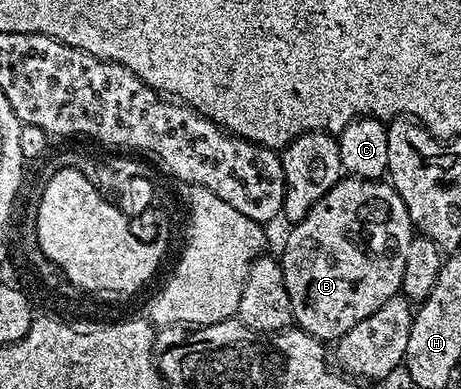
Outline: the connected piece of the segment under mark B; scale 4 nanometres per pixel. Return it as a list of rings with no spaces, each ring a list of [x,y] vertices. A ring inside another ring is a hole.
[[[344,176],[313,205],[313,211],[309,211],[303,221],[294,222],[290,229],[291,234],[283,245],[281,264],[294,324],[320,341],[338,342],[340,337],[357,327],[361,319],[369,319],[373,311],[402,290],[405,255],[409,255],[413,226],[401,195],[397,195],[386,180],[366,181]]]

